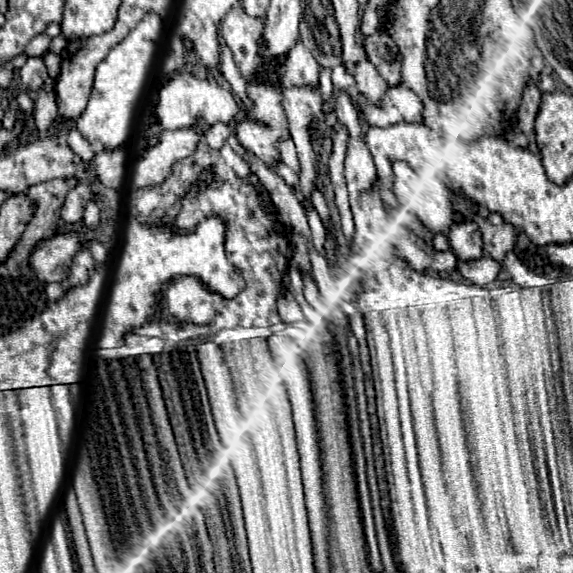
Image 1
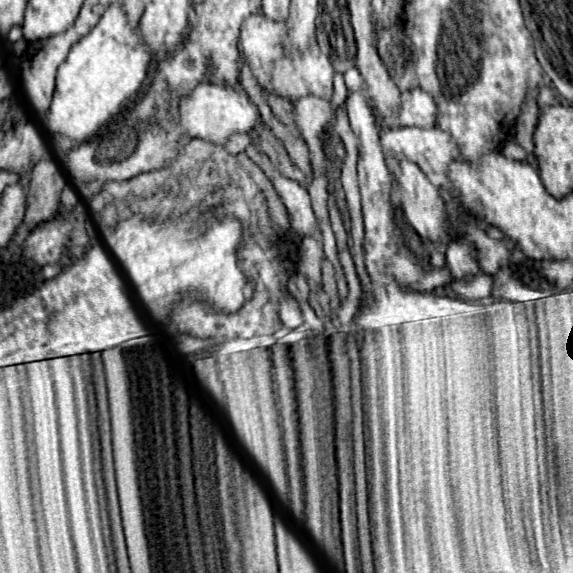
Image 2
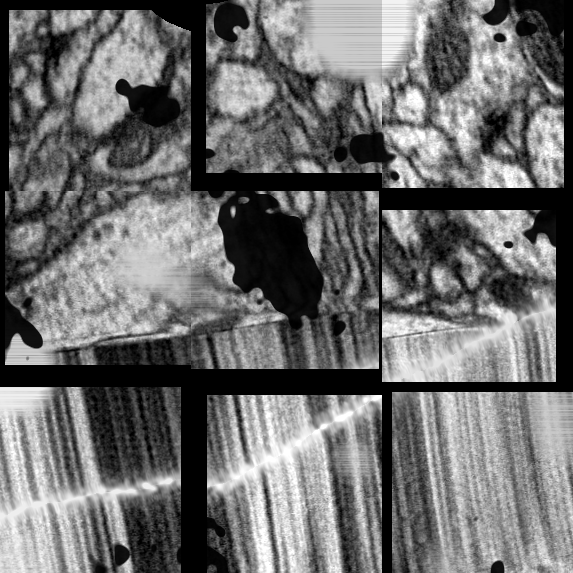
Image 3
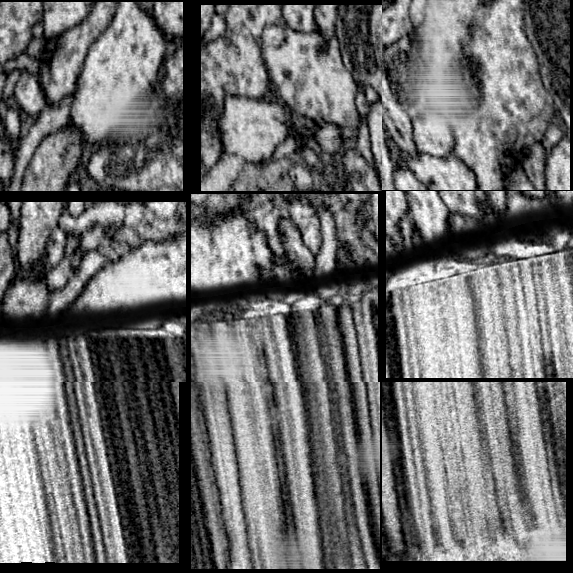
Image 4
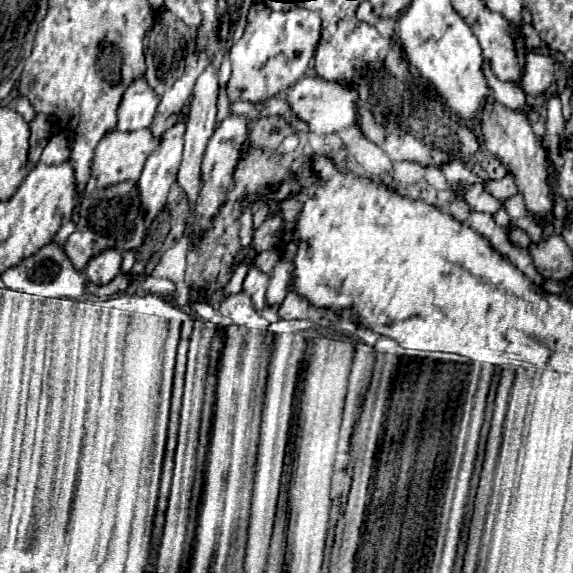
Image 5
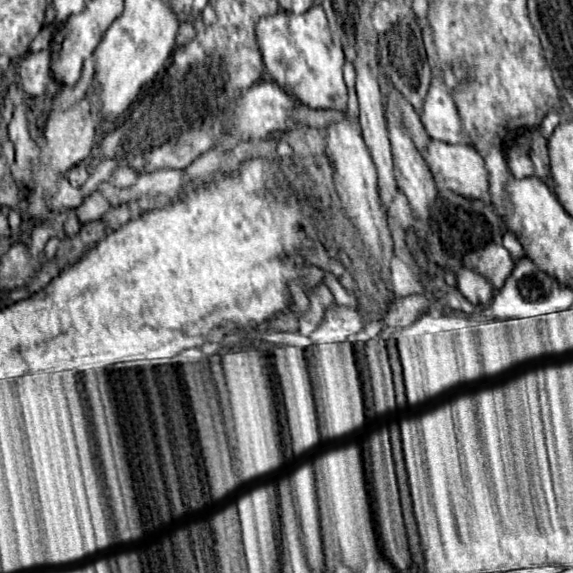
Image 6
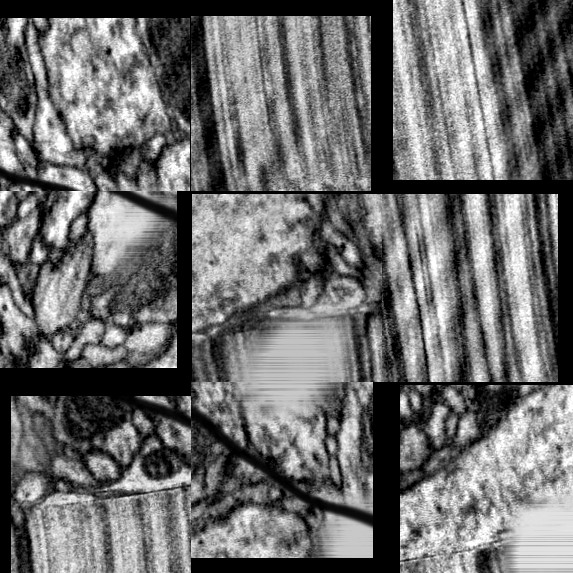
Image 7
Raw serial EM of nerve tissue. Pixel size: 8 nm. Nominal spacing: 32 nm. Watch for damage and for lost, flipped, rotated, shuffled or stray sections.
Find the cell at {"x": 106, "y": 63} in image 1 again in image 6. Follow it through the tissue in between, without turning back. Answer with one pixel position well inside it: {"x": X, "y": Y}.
{"x": 136, "y": 47}

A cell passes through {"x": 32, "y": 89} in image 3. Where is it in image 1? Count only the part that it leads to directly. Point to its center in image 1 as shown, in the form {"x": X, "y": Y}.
{"x": 46, "y": 107}

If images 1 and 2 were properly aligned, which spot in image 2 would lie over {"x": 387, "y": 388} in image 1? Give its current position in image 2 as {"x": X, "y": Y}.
{"x": 375, "y": 407}

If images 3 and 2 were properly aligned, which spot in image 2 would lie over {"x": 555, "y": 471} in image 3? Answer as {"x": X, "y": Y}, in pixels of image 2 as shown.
{"x": 523, "y": 474}

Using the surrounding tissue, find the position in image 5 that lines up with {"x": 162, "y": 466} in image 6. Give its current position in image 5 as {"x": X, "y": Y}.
{"x": 415, "y": 450}

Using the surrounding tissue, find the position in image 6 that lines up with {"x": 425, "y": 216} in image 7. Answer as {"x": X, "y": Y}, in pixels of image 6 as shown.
{"x": 253, "y": 429}

